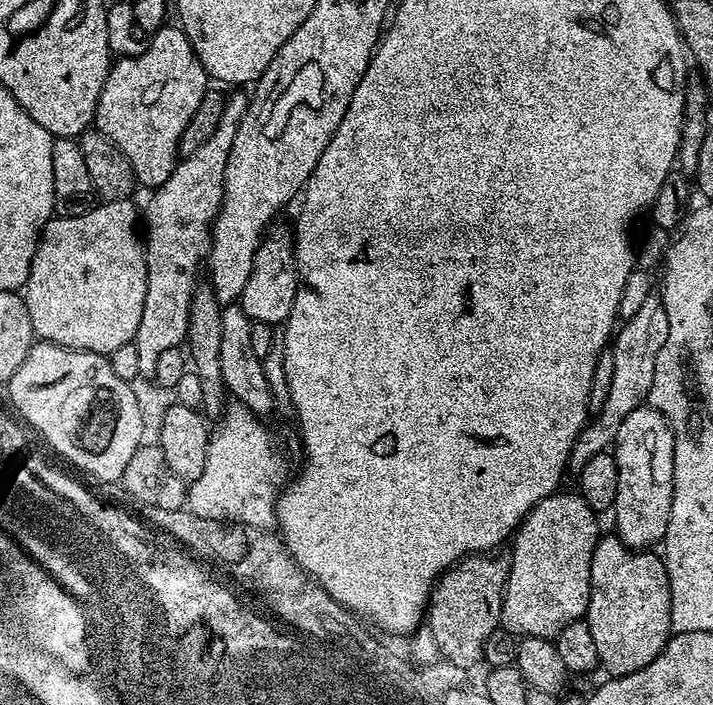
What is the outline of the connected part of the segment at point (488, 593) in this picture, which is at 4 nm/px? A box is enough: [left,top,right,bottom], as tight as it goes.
[426,554,509,668]

